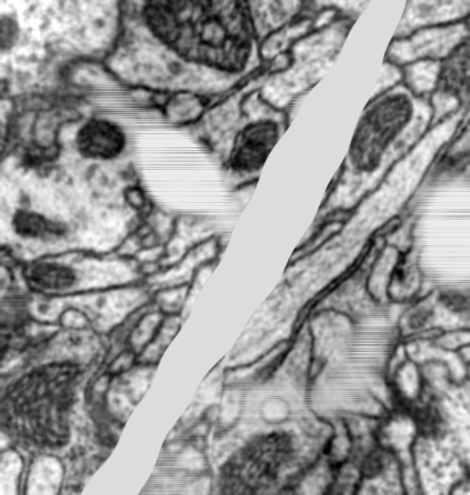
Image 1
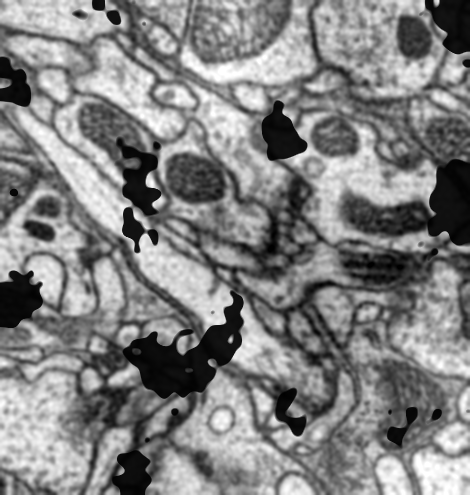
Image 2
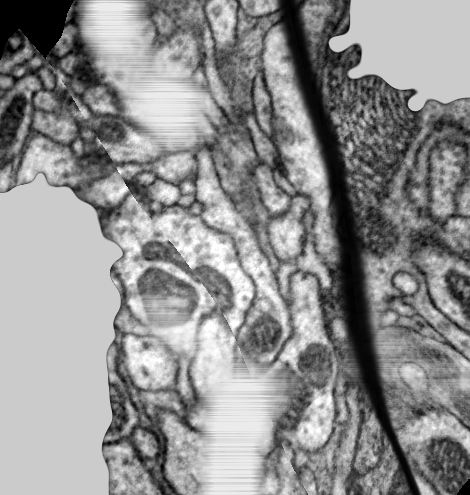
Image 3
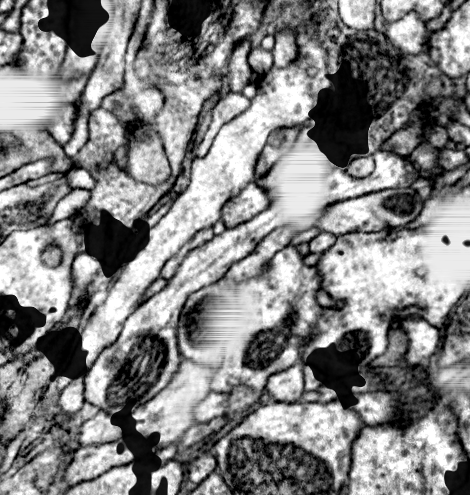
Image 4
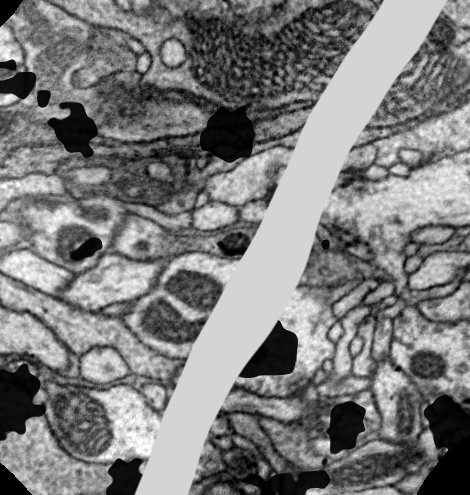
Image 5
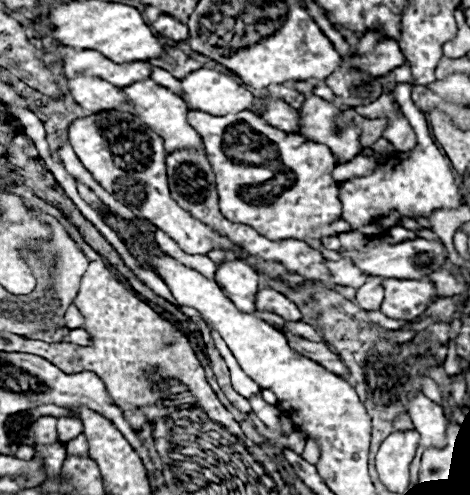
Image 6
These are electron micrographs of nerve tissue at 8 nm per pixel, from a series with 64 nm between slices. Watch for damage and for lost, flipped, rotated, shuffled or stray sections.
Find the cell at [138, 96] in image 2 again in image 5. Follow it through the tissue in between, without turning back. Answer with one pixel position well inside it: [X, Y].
[117, 277]

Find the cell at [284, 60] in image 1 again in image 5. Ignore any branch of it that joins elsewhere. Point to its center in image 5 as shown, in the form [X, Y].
[105, 365]

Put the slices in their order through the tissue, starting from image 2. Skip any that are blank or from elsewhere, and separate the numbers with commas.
2, 1, 4, 6, 3, 5

